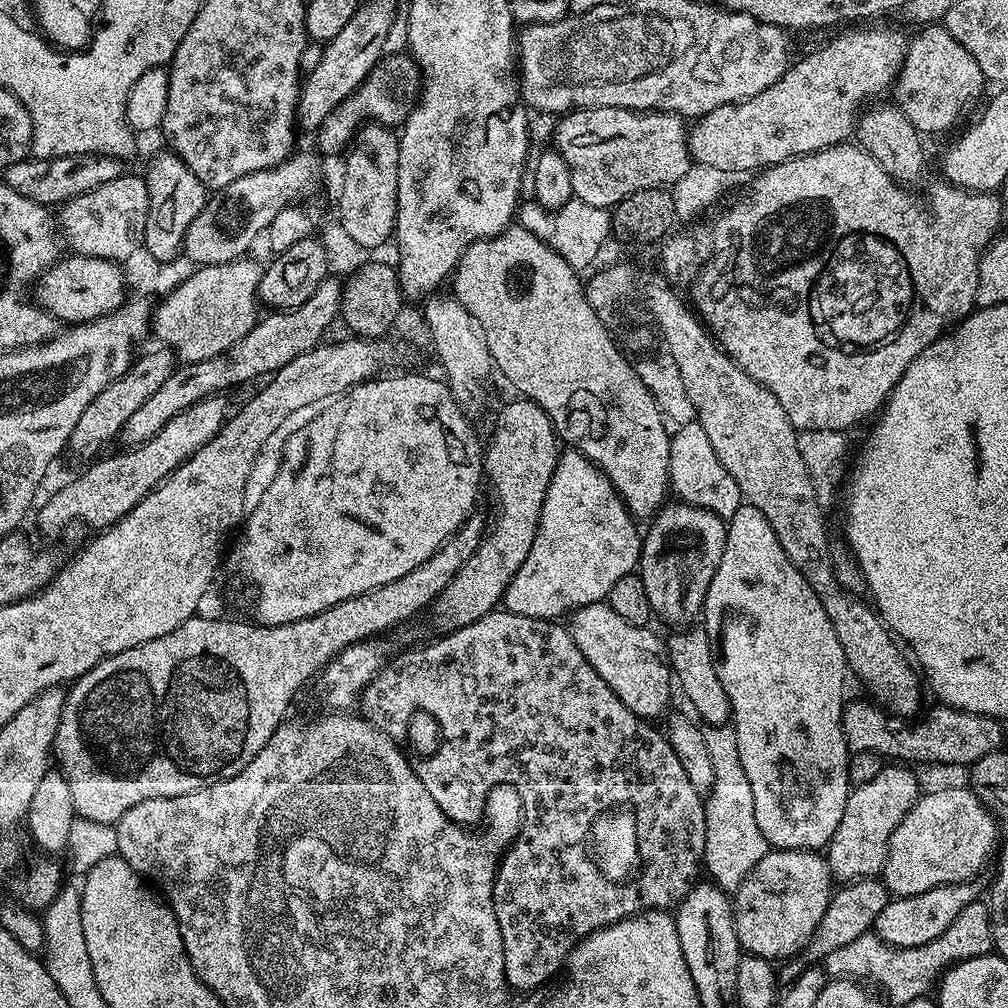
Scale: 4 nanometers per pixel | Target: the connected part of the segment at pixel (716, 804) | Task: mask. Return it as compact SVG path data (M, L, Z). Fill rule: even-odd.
M730 724L711 725L704 728L703 737L713 761L714 782L705 799L706 845L703 846L702 864L713 883L726 893L734 894L751 875L754 866L765 857L770 845L754 817L753 787L738 757L736 731Z

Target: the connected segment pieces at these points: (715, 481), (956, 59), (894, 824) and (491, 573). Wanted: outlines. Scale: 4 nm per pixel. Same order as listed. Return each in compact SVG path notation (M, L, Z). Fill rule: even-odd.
M698 422L684 424L680 429L673 431L670 436L670 470L668 478L673 493L677 492L679 499L686 504L693 504L695 508L710 510L714 515L727 518L738 510L742 503L742 497L738 490L738 482L730 478L726 466L718 462L718 454L714 454L714 446L710 446L710 438L706 438L706 430Z
M929 24L917 32L920 33L908 41L900 73L896 76L894 100L921 134L944 132L954 127L968 104L983 94L986 81L978 62L974 62L974 54L963 48L947 28Z
M885 766L873 780L865 784L857 784L849 791L842 822L838 822L838 830L834 830L834 838L826 849L828 865L837 881L871 880L883 873L890 838L894 834L894 830L898 830L898 822L902 822L902 818L922 795L922 787L920 788L920 784L911 770L913 771L908 766Z
M515 399L497 414L496 429L493 430L492 437L486 440L486 447L482 452L482 472L488 475L488 484L492 487L492 508L496 511L496 517L490 520L490 527L485 531L478 550L470 554L470 562L466 562L466 566L458 570L458 574L434 601L436 624L441 633L466 626L493 611L501 603L506 586L510 586L514 574L518 574L518 566L526 562L526 554L530 554L530 546L536 537L536 527L540 525L542 502L546 498L546 490L550 486L550 478L554 476L554 466L562 448L542 406L538 406L533 400Z

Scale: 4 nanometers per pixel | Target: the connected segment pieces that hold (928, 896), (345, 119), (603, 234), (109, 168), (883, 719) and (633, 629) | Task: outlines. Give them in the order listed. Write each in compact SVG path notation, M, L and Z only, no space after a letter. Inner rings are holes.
M979 881L948 883L923 891L922 894L893 897L878 914L873 931L886 944L893 948L917 948L940 937L953 924L954 918L976 899L981 897Z
M388 54L380 63L372 67L371 74L356 88L351 96L338 105L322 122L320 128L315 129L315 147L321 153L343 153L351 144L356 129L365 122L387 124L389 126L403 125L410 113L412 106L418 99L422 87L420 68L416 61L408 54Z
M575 198L553 212L547 212L541 204L536 203L535 199L525 199L518 208L518 224L519 227L530 230L530 234L542 238L542 242L549 244L556 253L561 254L562 258L571 264L572 268L577 270L583 270L597 258L612 232L612 217L609 209L590 206Z
M63 156L62 158L25 158L3 169L2 182L22 194L45 206L59 206L78 194L86 194L114 178L125 175L121 161L114 156Z
M856 700L853 704L851 701L844 709L844 737L852 752L873 752L892 762L911 762L913 765L971 766L978 758L997 751L1003 745L1000 744L1004 740L1004 732L1000 729L1003 728L1001 721L993 716L935 706L936 708L930 709L928 713L925 711L919 718L906 722L905 717L891 715L883 707L872 704Z
M607 602L577 608L571 613L571 620L570 631L578 650L582 650L586 662L598 670L606 686L614 690L614 694L635 716L663 717L669 711L668 699L672 696L672 688L674 692L674 677L668 664L665 641L659 640L651 627L630 626L630 622L614 614Z

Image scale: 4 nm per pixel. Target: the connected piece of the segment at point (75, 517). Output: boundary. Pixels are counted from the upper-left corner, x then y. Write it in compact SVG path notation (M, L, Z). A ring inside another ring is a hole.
M223 395L208 396L182 410L154 438L145 444L129 447L128 452L116 452L113 456L101 455L81 476L64 484L40 508L40 532L44 536L60 536L71 524L89 524L92 530L111 528L132 507L147 496L165 476L169 476L180 464L188 461L210 438L220 433L230 407Z

